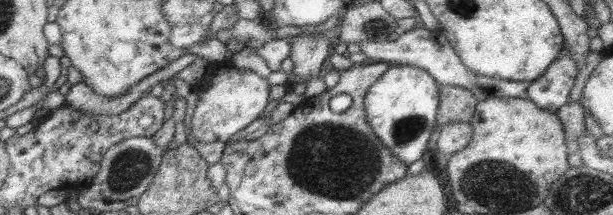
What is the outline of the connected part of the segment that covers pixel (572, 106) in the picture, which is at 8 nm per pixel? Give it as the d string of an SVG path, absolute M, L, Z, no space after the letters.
M569 100L556 113L564 125L569 154L578 154L581 150L579 136L586 130L586 112L582 103Z

